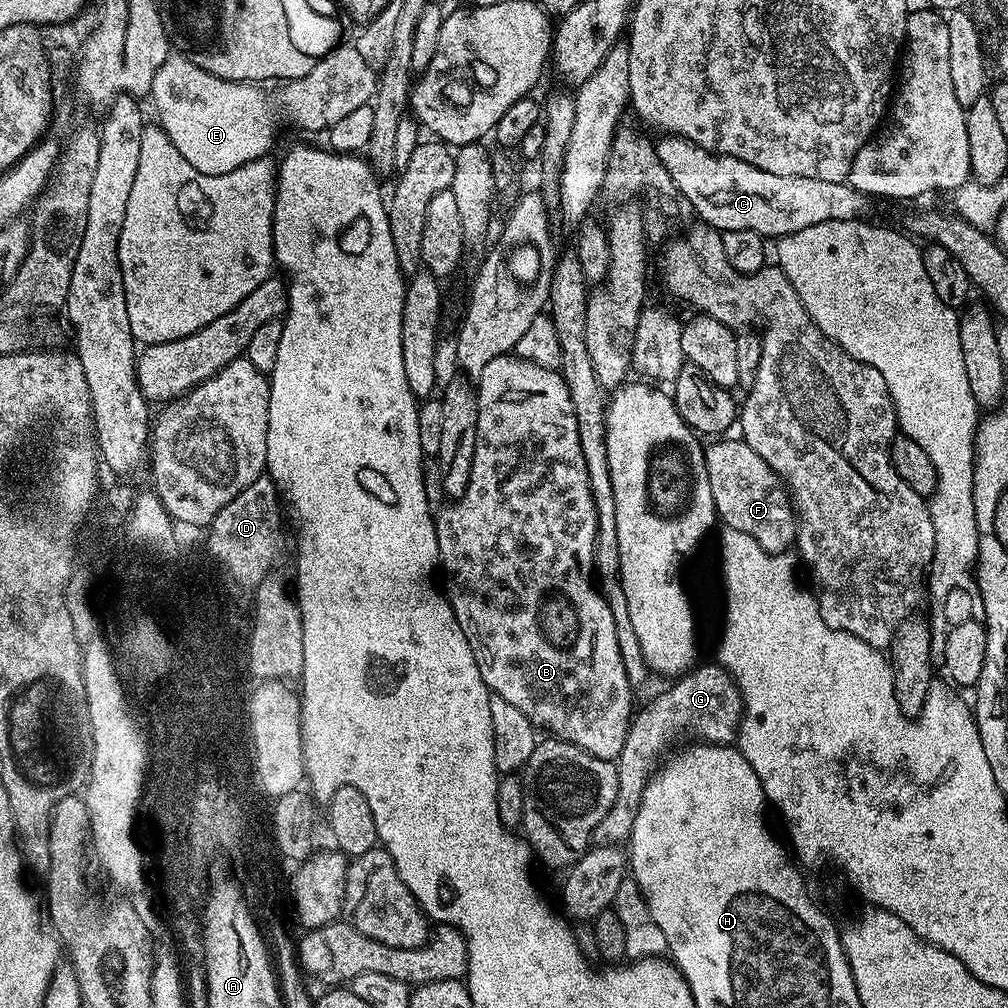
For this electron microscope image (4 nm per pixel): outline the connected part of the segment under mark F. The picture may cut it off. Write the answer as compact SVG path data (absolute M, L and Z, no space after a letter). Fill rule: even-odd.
M720 438L717 444L704 448L704 465L710 478L710 494L714 494L714 506L719 523L724 528L742 530L762 550L773 554L780 554L784 548L793 543L796 538L798 523L793 505L786 495L785 489L778 486L778 477L768 463L743 438L726 440ZM777 484L777 488L776 488Z

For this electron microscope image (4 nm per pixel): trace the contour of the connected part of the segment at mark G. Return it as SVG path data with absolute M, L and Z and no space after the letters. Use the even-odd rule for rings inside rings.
M697 663L691 670L673 679L665 692L658 693L641 712L639 709L633 715L626 742L622 742L622 754L614 761L618 770L618 798L614 798L610 814L598 822L594 837L597 845L619 845L631 837L634 818L638 814L648 779L669 751L667 748L671 740L692 735L691 739L696 742L731 745L737 739L742 715L740 691L719 663L711 663Z

